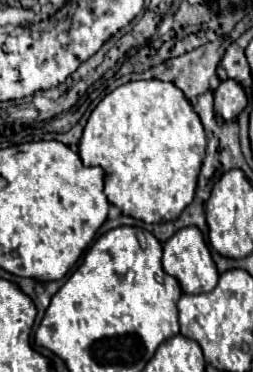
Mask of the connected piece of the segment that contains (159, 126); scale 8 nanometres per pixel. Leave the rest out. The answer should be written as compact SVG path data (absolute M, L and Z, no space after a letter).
M159 79L131 81L111 91L91 113L79 143L79 157L85 165L99 165L105 171L105 195L125 215L145 223L173 221L193 201L197 175L205 157L205 131L199 115L181 89Z

